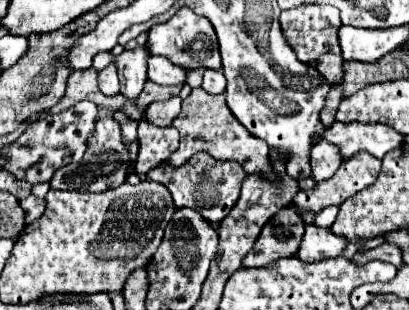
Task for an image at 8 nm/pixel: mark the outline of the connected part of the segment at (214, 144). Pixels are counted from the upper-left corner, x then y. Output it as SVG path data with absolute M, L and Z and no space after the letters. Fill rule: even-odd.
M201 87L193 89L187 99L183 99L183 107L179 117L173 121L173 127L181 133L181 145L171 157L165 161L169 167L185 165L195 153L205 151L217 161L237 161L243 165L245 173L263 173L273 179L273 171L269 165L269 145L263 139L255 139L235 117L229 113L225 103L225 93L209 97Z

